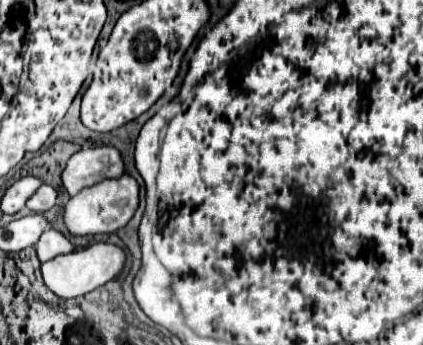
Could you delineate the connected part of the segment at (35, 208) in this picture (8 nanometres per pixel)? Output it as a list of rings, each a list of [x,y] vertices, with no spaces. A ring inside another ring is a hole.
[[[44,184],[34,196],[32,196],[32,200],[28,200],[28,204],[26,204],[26,208],[28,210],[32,210],[32,212],[38,212],[38,214],[44,214],[46,210],[50,210],[54,204],[56,204],[56,190],[52,188],[52,186],[48,186],[48,184]]]

